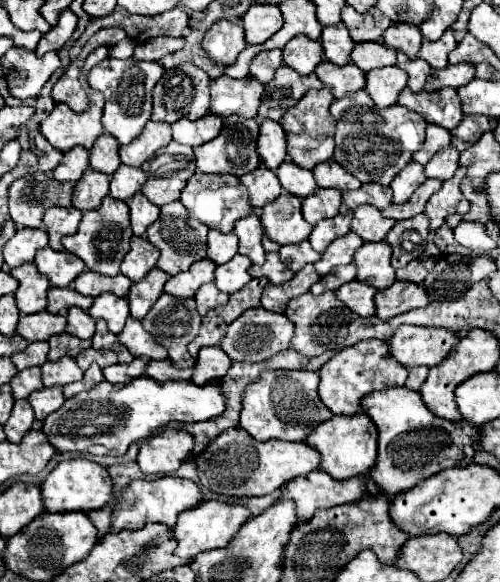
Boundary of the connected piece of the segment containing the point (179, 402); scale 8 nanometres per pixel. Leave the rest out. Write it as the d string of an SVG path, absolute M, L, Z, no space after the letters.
M139 377L127 385L113 385L101 381L87 393L79 397L65 399L63 407L43 421L41 431L47 435L49 443L57 453L91 453L91 455L125 455L131 443L143 443L157 427L169 421L207 421L217 417L225 409L225 397L219 383L209 383L205 387L193 385L191 381L151 381L149 377Z

